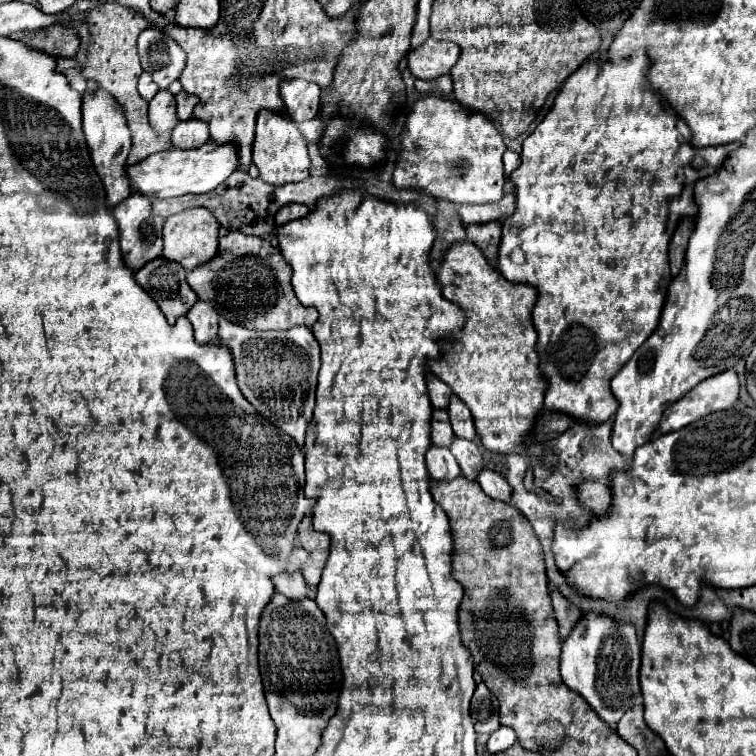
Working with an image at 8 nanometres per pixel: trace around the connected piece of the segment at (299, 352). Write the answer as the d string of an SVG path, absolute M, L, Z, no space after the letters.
M227 319L219 321L219 343L229 347L235 363L237 385L255 411L303 447L307 425L313 417L319 373L319 343L309 327L287 331L253 331Z

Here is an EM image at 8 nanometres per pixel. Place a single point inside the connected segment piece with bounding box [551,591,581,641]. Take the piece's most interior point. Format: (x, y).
(567, 615)

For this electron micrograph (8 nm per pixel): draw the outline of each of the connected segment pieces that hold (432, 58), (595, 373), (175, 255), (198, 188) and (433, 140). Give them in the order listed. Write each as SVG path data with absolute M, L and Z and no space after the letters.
M429 37L423 45L409 51L407 67L417 79L437 79L451 71L459 59L459 47L451 41L435 41Z
M637 51L629 59L621 59L617 63L593 63L587 61L583 63L563 85L559 95L555 97L553 107L545 115L545 119L537 125L537 129L523 141L523 151L521 151L521 165L509 175L509 181L515 185L515 213L511 217L503 219L503 235L501 235L501 245L499 245L499 263L497 269L503 273L507 281L513 283L525 283L537 289L539 297L537 303L531 311L533 327L539 335L537 339L537 353L539 353L539 369L543 379L547 381L547 391L545 391L545 409L557 411L563 415L569 415L571 419L577 421L589 421L589 423L599 423L599 421L609 421L615 411L615 397L609 389L609 381L617 371L631 359L635 349L655 331L663 301L667 295L667 287L671 281L669 273L669 259L667 259L667 247L671 233L677 227L677 221L681 215L695 215L697 213L697 203L693 197L693 185L697 179L703 179L711 173L715 173L725 155L739 147L739 143L731 145L721 145L721 147L707 147L707 149L697 149L691 145L691 129L687 123L681 120L669 105L663 105L661 97L649 89L647 83L647 67L649 59L645 51Z
M195 207L195 209L187 209L183 213L171 215L165 221L163 227L163 257L167 261L175 261L181 267L185 267L187 271L211 261L217 255L217 237L219 237L219 223L215 221L215 217L211 217L209 209L203 207Z
M213 141L205 143L197 149L165 149L159 153L151 153L143 161L127 167L127 179L135 193L141 193L149 199L167 199L181 197L187 193L207 193L213 191L219 183L223 183L237 169L237 149L233 143L217 145Z
M425 95L419 101L415 101L405 129L401 133L401 147L399 155L393 167L393 185L397 189L415 189L425 191L437 199L449 199L451 203L463 205L463 203L495 203L503 197L503 153L505 143L497 127L481 113L469 113L467 109L455 111L453 99L443 99L437 95Z

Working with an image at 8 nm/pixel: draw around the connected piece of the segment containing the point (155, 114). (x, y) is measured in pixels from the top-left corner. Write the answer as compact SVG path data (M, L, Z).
M161 89L149 101L149 123L159 135L171 131L179 123L175 117L175 97L167 89Z

